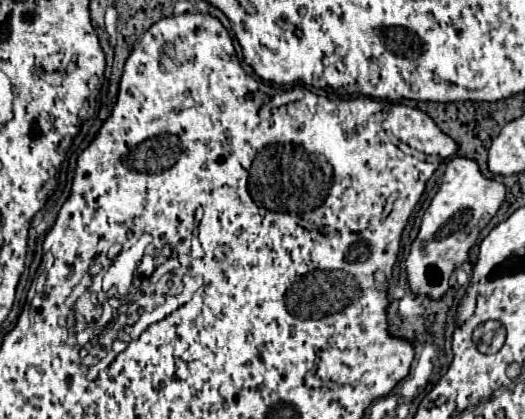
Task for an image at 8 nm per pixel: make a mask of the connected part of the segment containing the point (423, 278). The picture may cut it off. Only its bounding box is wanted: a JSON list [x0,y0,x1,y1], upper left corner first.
[405,158,505,300]

